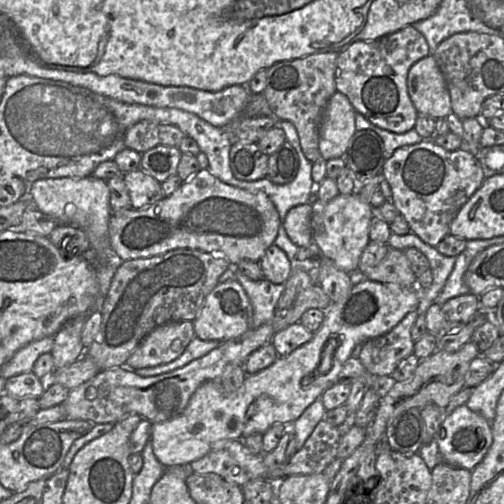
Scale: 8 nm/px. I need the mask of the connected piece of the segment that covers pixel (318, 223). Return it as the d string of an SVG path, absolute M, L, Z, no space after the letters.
M356 192L350 195L339 194L329 201L318 199L312 205L312 241L338 268L351 273L358 269L360 257L370 241L370 222L375 213L376 209L361 200Z

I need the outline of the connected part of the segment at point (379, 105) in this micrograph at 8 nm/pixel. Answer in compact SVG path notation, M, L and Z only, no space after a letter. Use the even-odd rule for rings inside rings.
M406 26L377 40L355 41L338 53L336 91L344 94L355 111L375 126L405 133L415 127L418 116L408 94L408 71L414 63L428 55L425 37L413 26Z

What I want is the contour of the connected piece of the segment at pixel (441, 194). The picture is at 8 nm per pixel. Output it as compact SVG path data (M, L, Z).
M423 139L420 143L396 149L385 161L383 175L390 185L393 204L409 224L411 232L432 247L436 247L450 234L451 223L458 211L485 180L479 160L464 146L464 141L462 148L448 151L437 145L433 139Z

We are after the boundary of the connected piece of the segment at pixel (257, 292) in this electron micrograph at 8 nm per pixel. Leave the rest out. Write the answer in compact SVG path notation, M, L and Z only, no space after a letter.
M232 265L219 277L219 283L235 279L242 285L251 302L252 328L271 323L278 300L285 290L285 283L274 284L267 279L252 280Z

